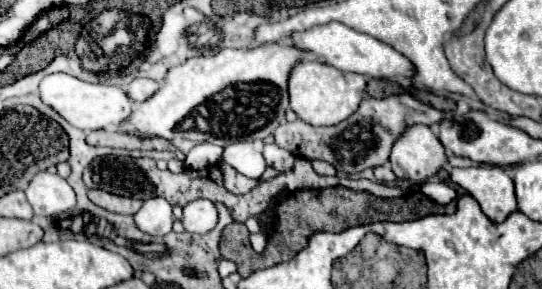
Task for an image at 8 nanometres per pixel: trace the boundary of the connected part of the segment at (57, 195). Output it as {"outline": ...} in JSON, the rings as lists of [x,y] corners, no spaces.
{"outline":[[[40,171],[26,189],[26,197],[36,215],[52,217],[62,211],[68,211],[76,205],[74,189],[56,173]]]}

